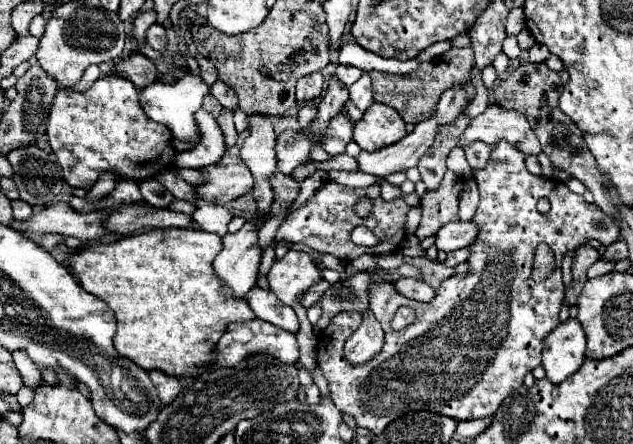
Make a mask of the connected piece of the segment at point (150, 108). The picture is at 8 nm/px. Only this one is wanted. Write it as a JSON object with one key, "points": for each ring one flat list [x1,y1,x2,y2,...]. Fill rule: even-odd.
{"points":[[187,74,183,76,181,80,169,84,169,82,153,82,149,84,147,88,141,90,139,94,139,102,141,102,141,108,145,110,145,114,167,126,171,130,171,136,175,140,181,140,181,142,191,142,193,146,201,140,201,130,199,130,199,124,195,120,195,112,197,112,197,104,203,100,203,96,209,92,209,86,199,78,199,76,193,76,193,74]]}

